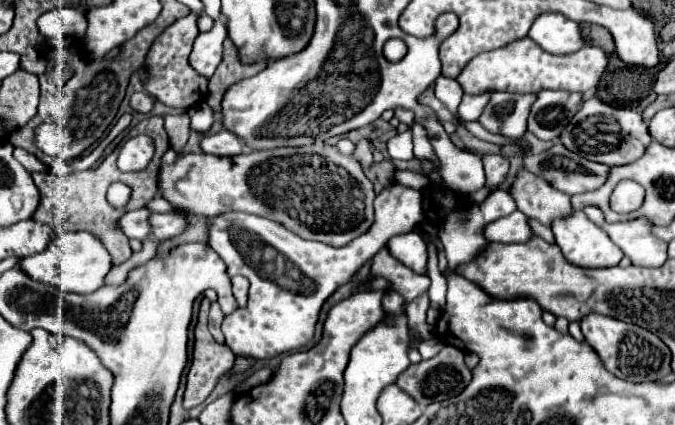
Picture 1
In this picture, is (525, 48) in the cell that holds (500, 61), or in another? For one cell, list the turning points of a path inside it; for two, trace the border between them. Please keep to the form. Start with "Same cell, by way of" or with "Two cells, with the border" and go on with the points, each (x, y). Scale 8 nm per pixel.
Same cell, by way of (515, 62)

